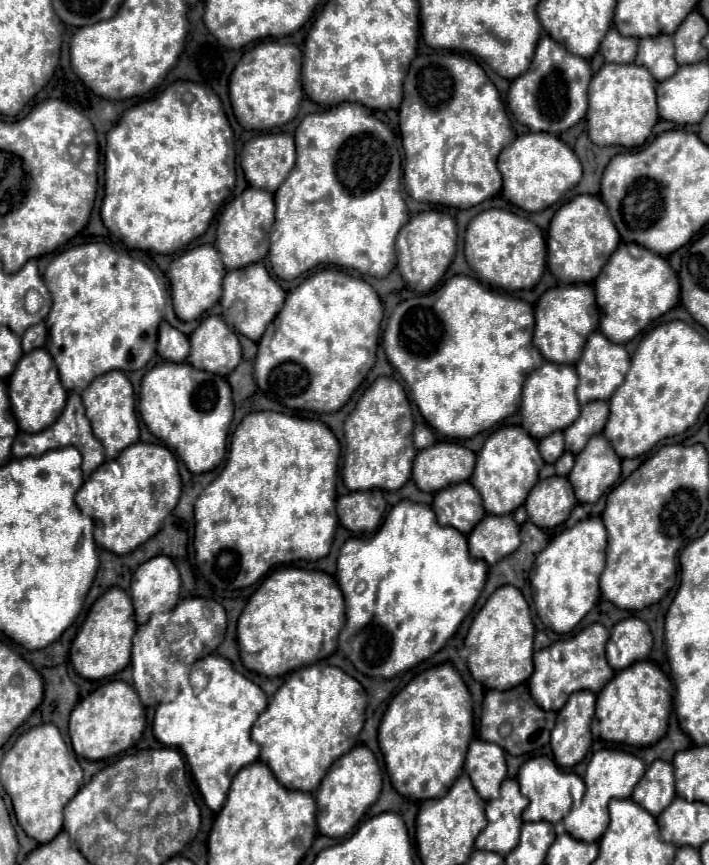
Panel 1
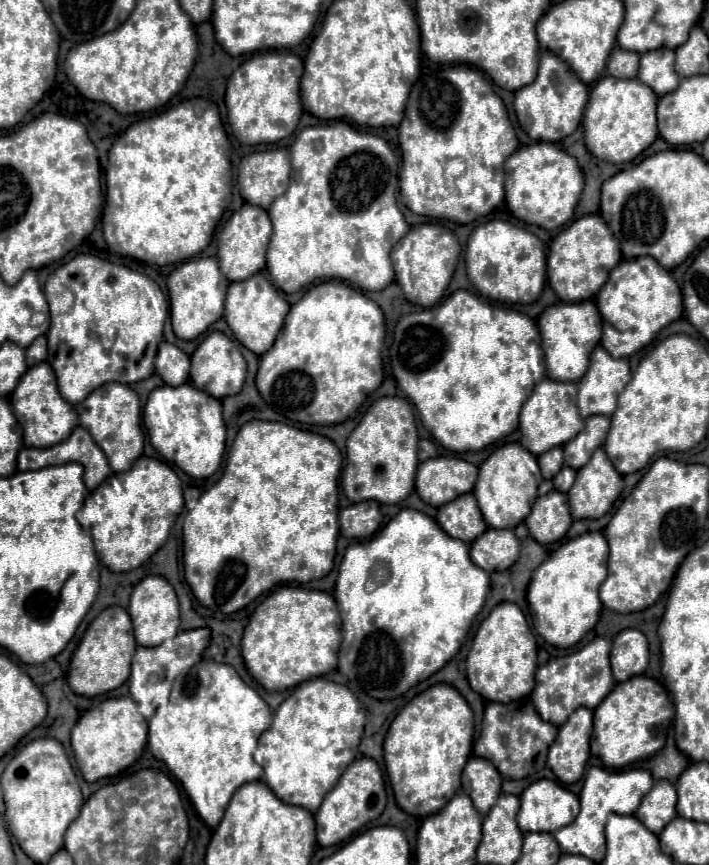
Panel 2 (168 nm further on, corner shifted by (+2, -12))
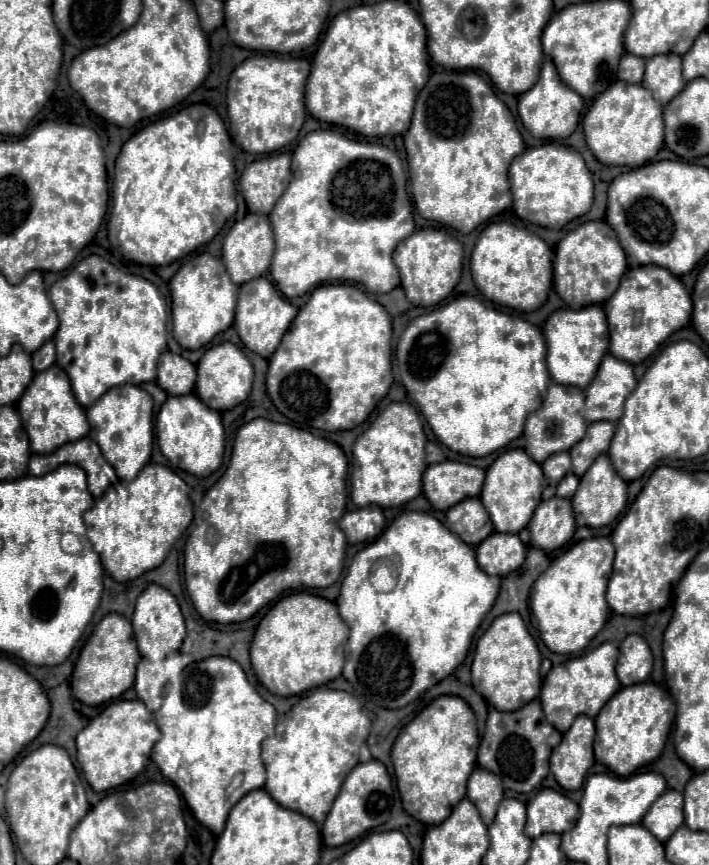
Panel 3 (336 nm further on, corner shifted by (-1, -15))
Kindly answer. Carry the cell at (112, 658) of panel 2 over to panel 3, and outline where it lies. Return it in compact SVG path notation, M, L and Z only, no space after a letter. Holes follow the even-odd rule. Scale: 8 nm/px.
M106 614L94 628L84 650L78 656L74 674L72 674L72 694L88 706L100 706L112 698L118 698L134 684L136 664L140 652L134 644L134 630L122 614Z

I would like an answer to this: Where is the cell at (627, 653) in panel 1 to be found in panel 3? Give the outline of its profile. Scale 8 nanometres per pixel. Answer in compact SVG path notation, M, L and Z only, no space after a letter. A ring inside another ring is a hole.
M630 634L620 644L620 658L616 664L616 674L622 686L638 684L648 678L652 670L652 652L640 634Z

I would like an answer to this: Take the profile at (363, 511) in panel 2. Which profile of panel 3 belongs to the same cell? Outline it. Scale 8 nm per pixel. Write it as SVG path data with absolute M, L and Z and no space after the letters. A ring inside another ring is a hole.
M371 505L344 514L338 522L342 532L346 534L349 544L357 544L378 538L384 530L384 514L382 508Z

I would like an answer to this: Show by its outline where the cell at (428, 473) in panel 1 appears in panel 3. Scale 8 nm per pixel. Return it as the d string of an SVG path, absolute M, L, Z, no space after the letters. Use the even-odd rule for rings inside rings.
M444 460L438 464L430 464L426 468L422 488L428 502L436 510L448 510L464 498L478 496L478 492L482 490L482 480L482 468L464 462Z

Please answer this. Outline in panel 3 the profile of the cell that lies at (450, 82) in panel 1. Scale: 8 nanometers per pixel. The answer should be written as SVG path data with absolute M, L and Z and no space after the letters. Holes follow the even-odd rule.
M434 72L418 94L404 148L412 198L422 218L470 234L488 218L512 207L508 166L526 146L512 112L482 74Z

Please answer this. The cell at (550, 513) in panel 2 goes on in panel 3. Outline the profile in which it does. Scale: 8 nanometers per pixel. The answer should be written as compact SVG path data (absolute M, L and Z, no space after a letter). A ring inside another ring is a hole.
M554 496L540 502L528 524L528 530L532 546L538 546L546 552L562 548L576 530L570 500Z

